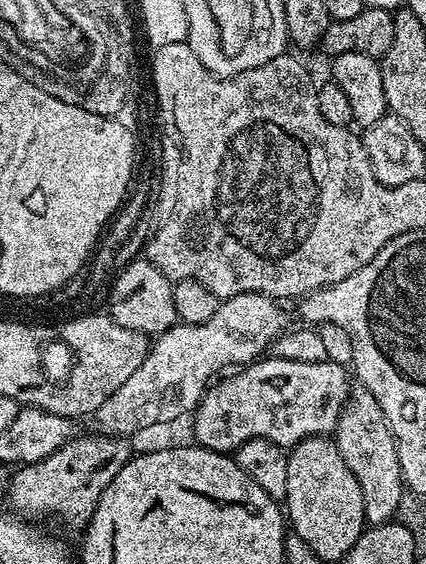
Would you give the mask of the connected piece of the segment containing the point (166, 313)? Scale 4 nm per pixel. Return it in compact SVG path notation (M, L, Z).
M145 257L136 258L127 261L115 276L108 293L108 313L120 328L132 328L147 336L157 336L178 322L176 308L172 304L172 283Z

